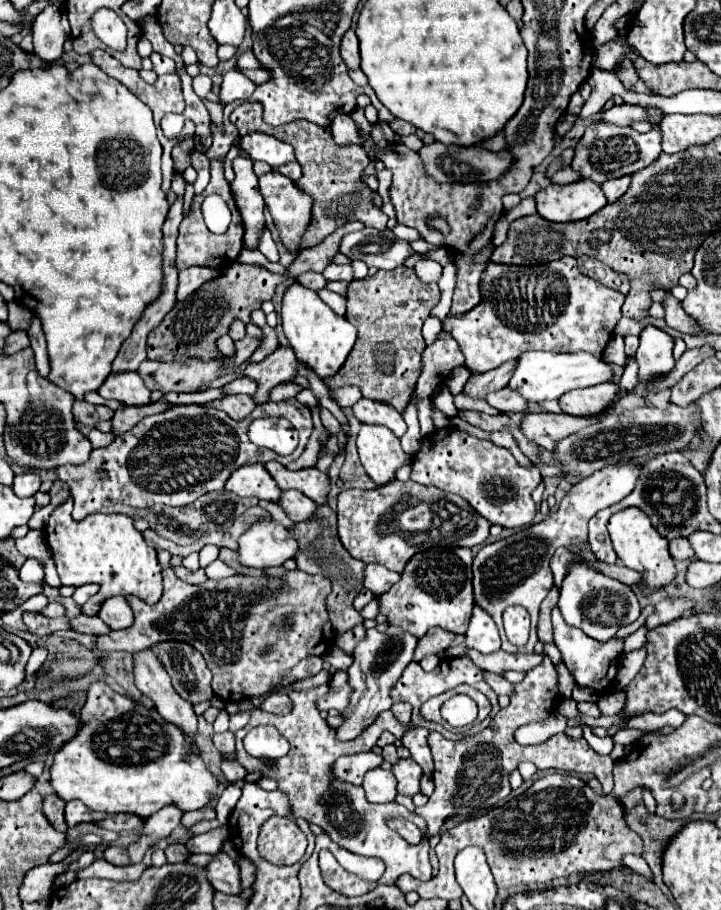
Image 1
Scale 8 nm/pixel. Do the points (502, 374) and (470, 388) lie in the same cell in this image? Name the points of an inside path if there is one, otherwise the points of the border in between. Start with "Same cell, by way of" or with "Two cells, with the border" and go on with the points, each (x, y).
Same cell, by way of (489, 376)

